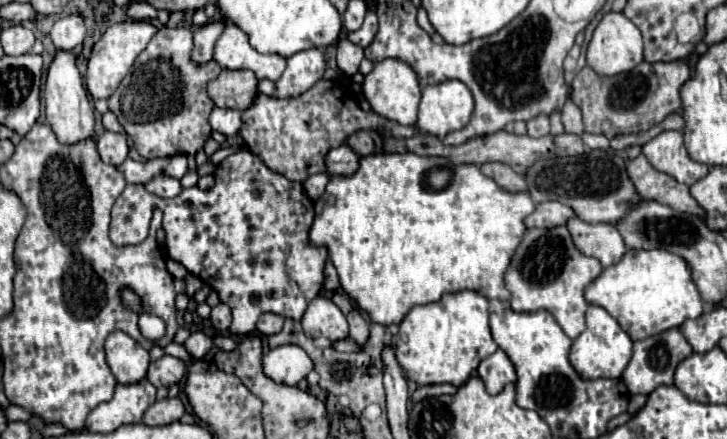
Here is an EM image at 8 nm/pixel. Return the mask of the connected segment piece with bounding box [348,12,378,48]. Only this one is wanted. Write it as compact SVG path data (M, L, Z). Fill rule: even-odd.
M368 12L362 28L356 30L356 32L350 32L348 40L354 42L354 44L358 44L358 46L362 46L362 48L366 48L374 40L376 32L378 32L378 18L376 18L374 12Z

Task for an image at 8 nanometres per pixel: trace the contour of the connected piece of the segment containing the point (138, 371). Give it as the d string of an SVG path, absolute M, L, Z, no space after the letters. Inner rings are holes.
M114 330L108 334L104 342L106 362L116 382L132 384L146 376L146 368L150 364L148 350L144 350L134 338L130 338L122 330Z

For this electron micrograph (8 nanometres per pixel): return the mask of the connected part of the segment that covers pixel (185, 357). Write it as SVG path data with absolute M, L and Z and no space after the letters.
M172 342L172 344L168 344L164 350L166 350L166 354L176 356L176 358L180 358L180 360L182 360L182 362L186 362L186 364L190 364L190 360L192 360L192 356L186 352L186 348L184 348L182 344Z

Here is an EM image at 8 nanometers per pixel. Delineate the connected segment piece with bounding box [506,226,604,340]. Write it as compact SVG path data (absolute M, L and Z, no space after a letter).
M556 226L550 230L530 228L526 230L522 244L516 248L516 254L506 272L506 288L512 294L510 306L516 312L548 310L566 332L566 336L574 340L586 328L584 314L588 302L584 300L584 288L596 280L602 270L604 268L596 258L584 256L574 246L566 226Z

